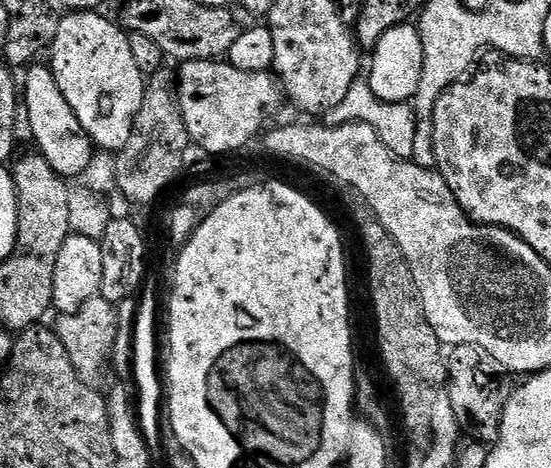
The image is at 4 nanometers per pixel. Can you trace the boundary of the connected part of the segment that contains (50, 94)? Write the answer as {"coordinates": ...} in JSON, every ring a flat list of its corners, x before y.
{"coordinates":[[36,63,27,70,28,78,22,81,22,109,30,119,32,141,35,148,65,179,72,179,75,173,84,173,92,165,94,146,90,135,82,131,82,123,78,123,78,115,70,111,70,103,58,91,58,83,54,79,51,68,47,64]]}

